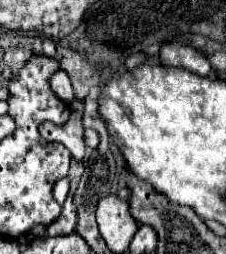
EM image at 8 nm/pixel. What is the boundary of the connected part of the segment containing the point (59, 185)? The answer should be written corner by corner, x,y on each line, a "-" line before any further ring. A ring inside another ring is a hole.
64,177
64,179
58,179
56,185
54,185
54,199
62,205
62,203
66,201
68,191
70,191
70,183
68,183
68,179
66,179
66,177

